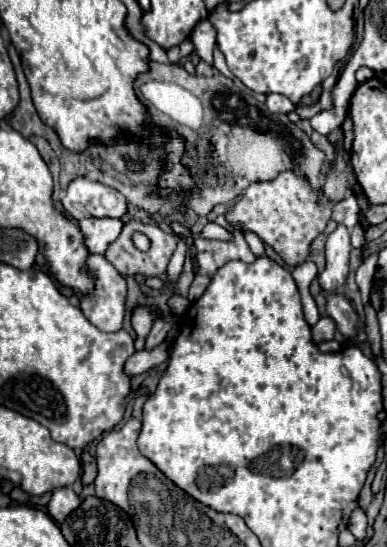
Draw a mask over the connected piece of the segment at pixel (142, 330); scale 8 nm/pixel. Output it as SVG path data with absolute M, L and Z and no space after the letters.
M137 308L137 310L133 312L131 322L133 322L133 328L135 328L135 332L137 332L135 348L141 350L141 348L143 348L143 338L147 336L147 332L149 332L149 328L151 328L151 324L153 324L151 310L149 310L149 308Z

